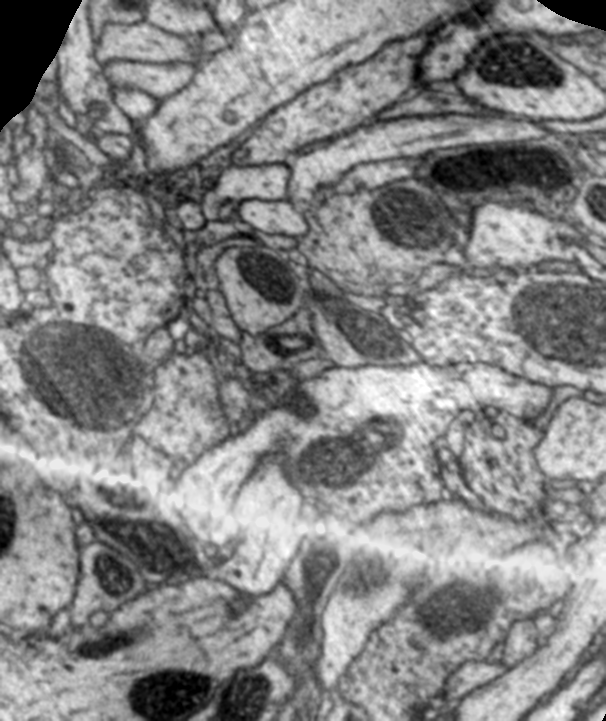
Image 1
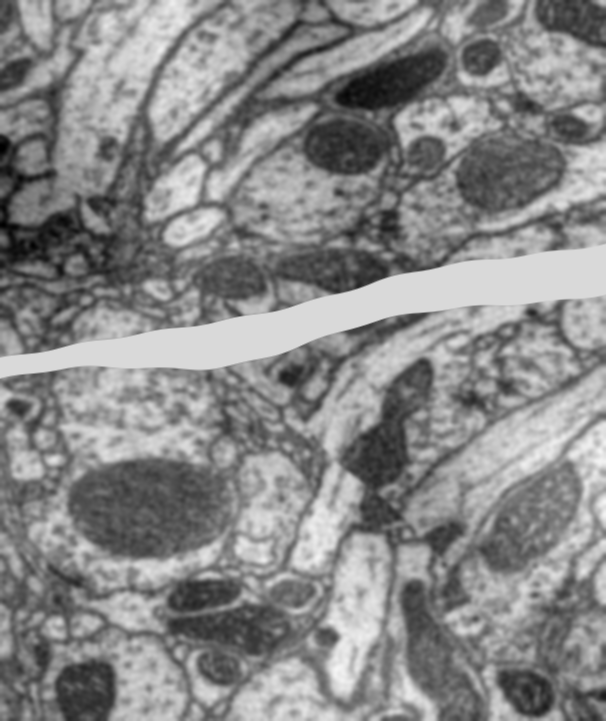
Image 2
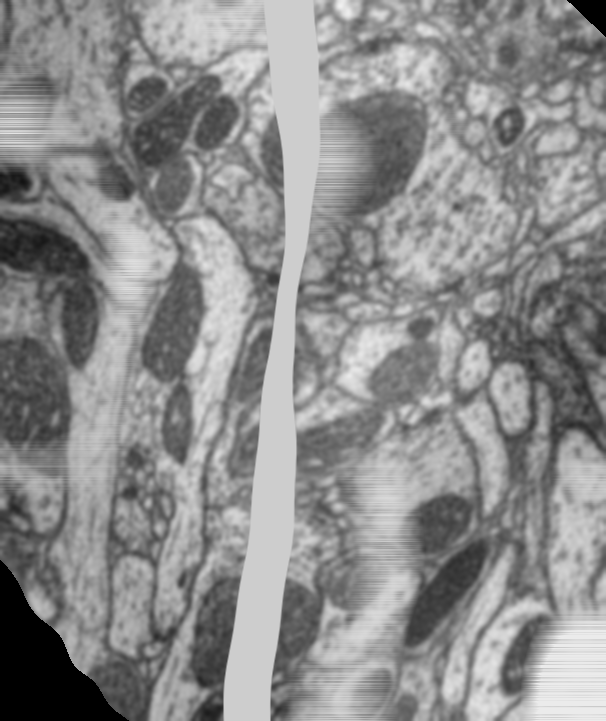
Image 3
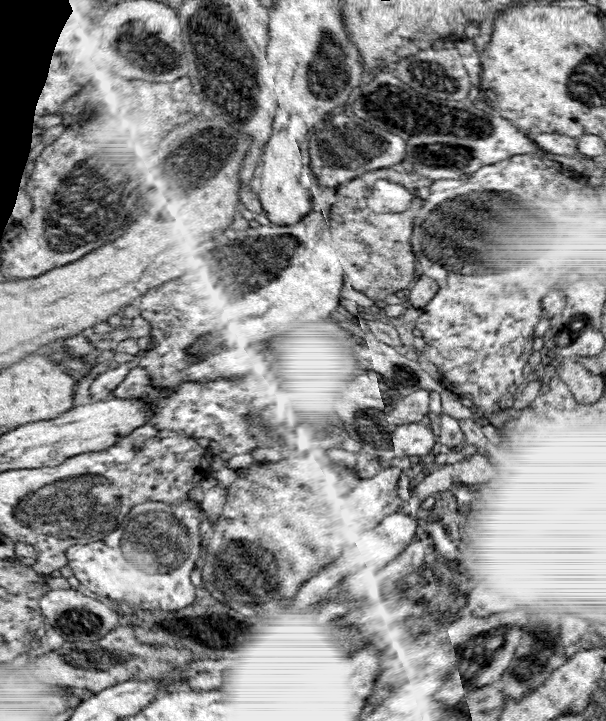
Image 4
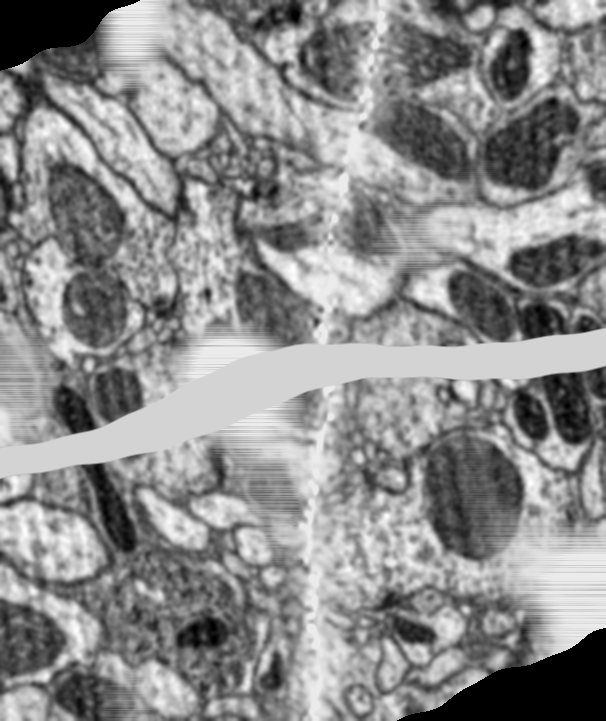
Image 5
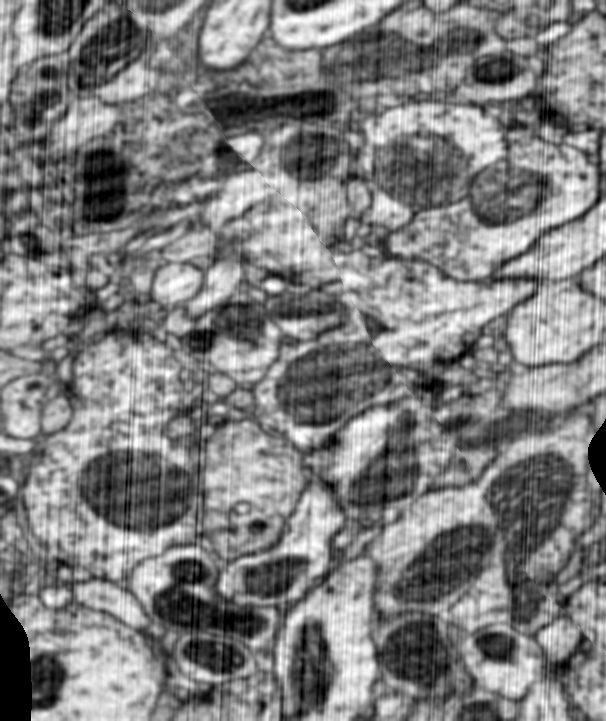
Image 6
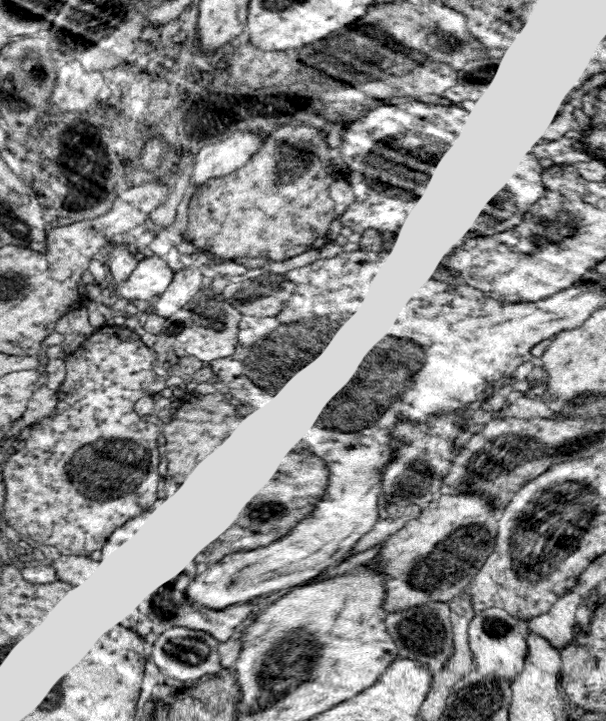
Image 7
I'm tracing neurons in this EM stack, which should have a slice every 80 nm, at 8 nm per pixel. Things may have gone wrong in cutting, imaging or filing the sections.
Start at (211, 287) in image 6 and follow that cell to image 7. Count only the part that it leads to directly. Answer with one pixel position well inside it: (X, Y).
(184, 286)

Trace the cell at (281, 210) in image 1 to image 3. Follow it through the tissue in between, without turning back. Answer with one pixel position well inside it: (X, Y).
(474, 366)

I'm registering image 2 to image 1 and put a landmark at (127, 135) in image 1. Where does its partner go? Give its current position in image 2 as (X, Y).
(71, 254)

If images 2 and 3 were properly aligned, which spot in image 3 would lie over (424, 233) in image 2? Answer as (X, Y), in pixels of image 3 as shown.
(237, 526)

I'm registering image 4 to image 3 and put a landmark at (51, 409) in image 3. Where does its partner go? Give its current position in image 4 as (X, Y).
(106, 217)

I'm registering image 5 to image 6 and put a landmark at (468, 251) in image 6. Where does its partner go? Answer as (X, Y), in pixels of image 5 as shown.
(146, 229)

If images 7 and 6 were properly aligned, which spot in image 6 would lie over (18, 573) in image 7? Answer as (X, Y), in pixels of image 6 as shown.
(41, 595)

